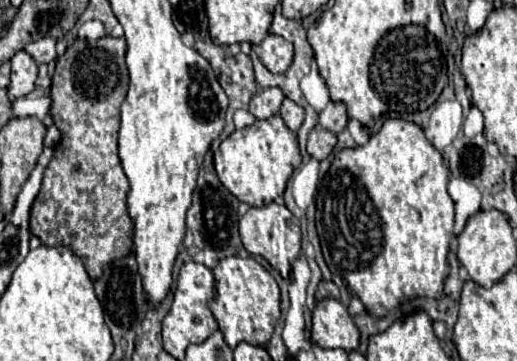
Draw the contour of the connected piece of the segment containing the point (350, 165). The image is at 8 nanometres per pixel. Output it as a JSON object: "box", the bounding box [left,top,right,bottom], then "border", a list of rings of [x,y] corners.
{"box":[317,119,453,317],"border":[[[387,119],[377,135],[373,135],[367,145],[363,147],[353,147],[353,149],[343,149],[335,155],[333,165],[329,167],[327,175],[323,177],[319,191],[317,191],[317,233],[321,239],[321,249],[327,267],[331,269],[333,275],[339,275],[349,291],[361,299],[369,315],[383,317],[387,311],[397,309],[401,303],[411,301],[415,297],[429,297],[429,299],[439,299],[443,295],[443,283],[447,277],[447,253],[449,253],[449,241],[453,237],[453,201],[447,193],[447,183],[449,183],[449,171],[443,165],[441,153],[427,141],[423,135],[423,129],[417,127],[415,123],[407,123],[401,119]]]}

